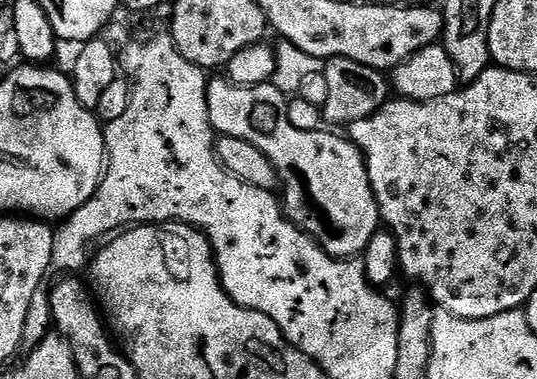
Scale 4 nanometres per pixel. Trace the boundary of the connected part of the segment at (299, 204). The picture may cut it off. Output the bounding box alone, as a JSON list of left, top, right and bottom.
[206,77,380,260]

